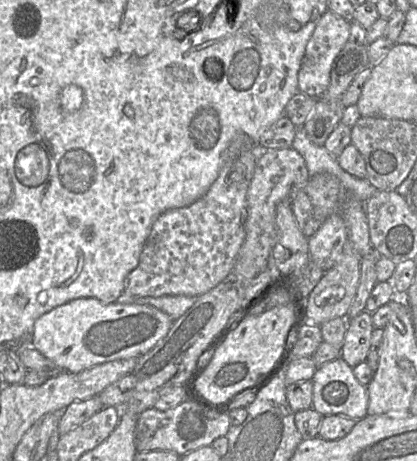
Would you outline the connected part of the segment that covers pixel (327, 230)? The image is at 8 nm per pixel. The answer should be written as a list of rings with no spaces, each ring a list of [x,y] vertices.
[[[339,213],[329,216],[318,231],[308,238],[311,260],[323,271],[331,269],[342,254],[348,231]]]

